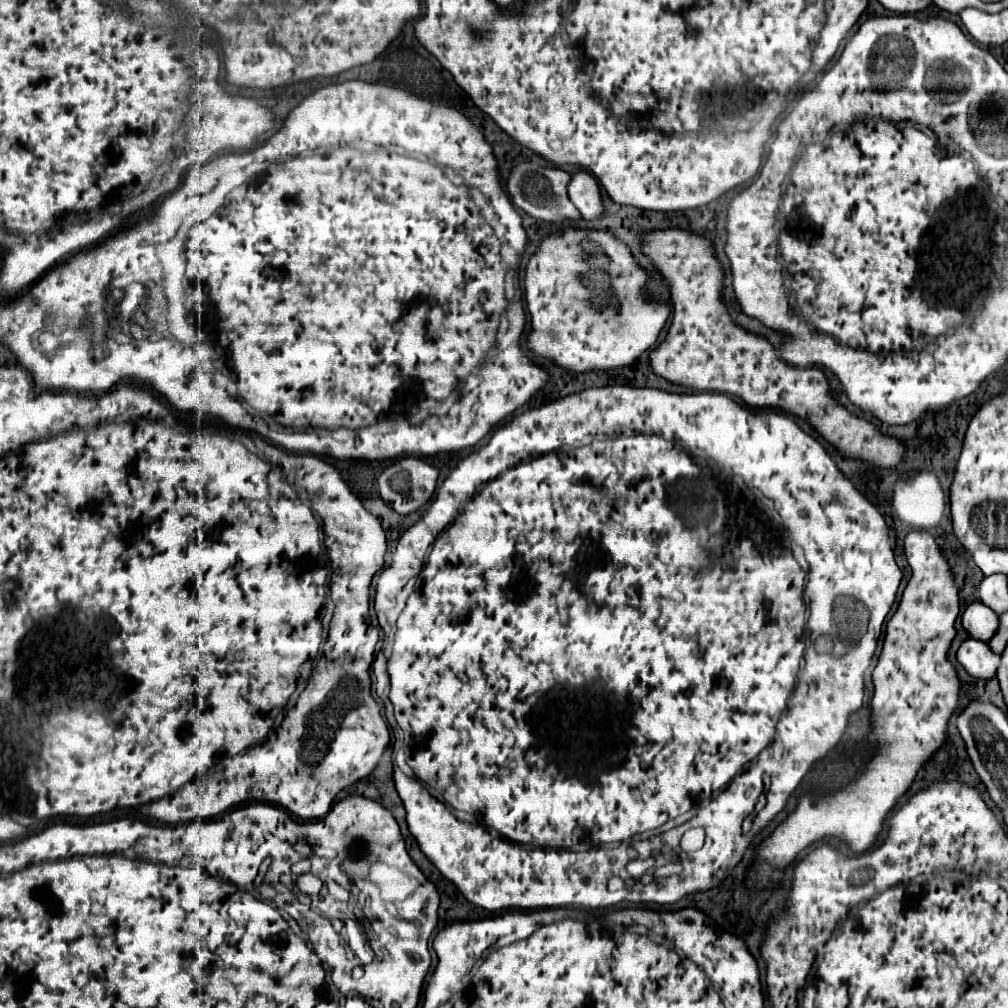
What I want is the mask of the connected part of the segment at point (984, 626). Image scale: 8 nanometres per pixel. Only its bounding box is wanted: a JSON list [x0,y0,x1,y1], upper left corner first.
[962,601,998,643]

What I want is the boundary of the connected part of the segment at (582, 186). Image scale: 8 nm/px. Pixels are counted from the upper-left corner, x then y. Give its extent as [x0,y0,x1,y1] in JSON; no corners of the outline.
[568,171,604,221]

